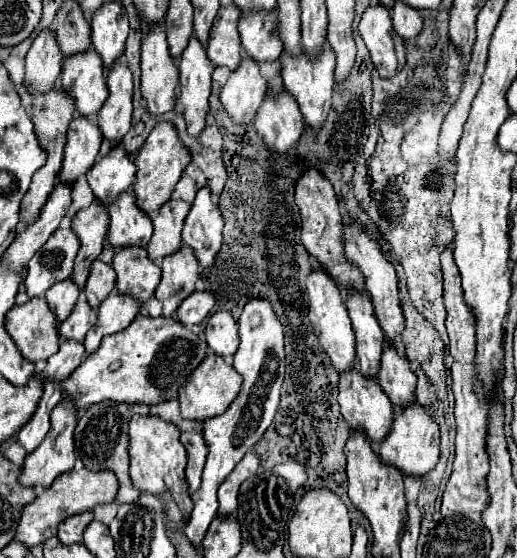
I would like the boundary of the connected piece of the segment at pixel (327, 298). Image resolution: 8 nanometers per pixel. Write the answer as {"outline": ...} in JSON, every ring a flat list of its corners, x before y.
{"outline":[[314,263,308,279,306,279,306,295,308,295,308,319,312,323,314,333,318,335,318,341,322,345,322,349,328,353,328,357,332,359,334,367,342,373,348,367,354,367,356,363,356,343,354,343,354,331,352,331,352,323,346,311,346,303,342,299,342,293,338,289,338,285,334,283,334,279,330,279,330,275,326,273,324,267,320,267,318,263]]}

